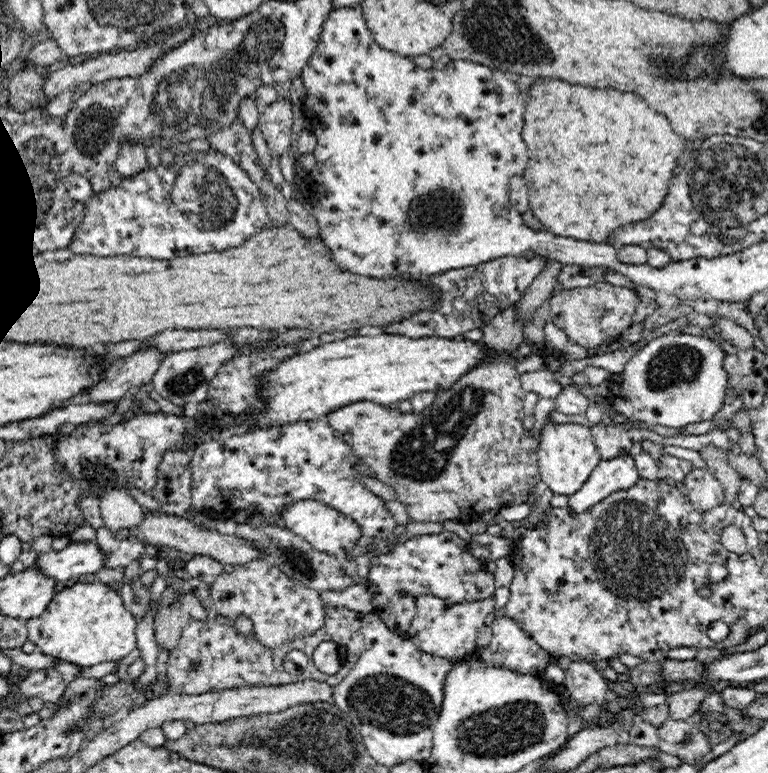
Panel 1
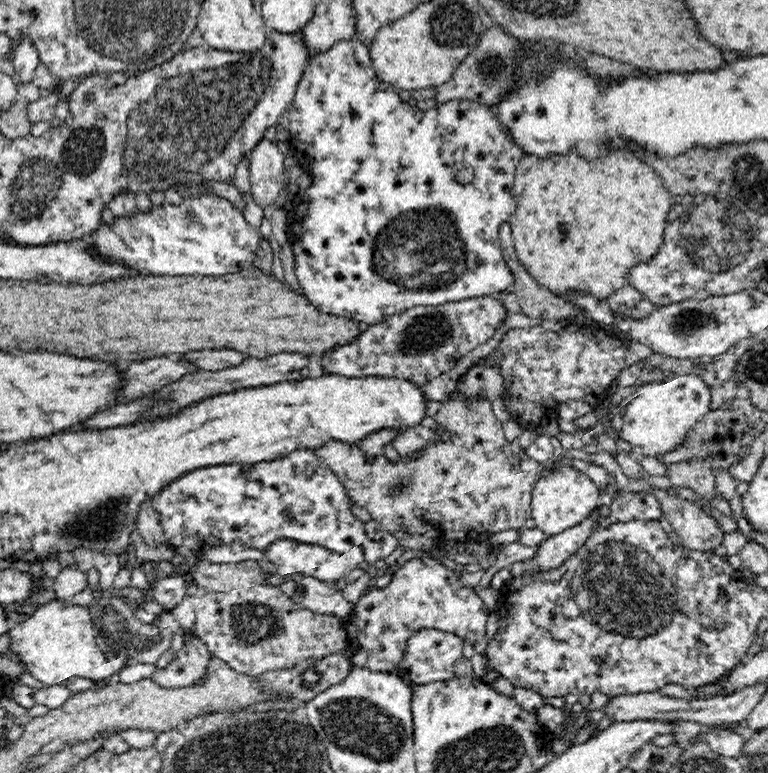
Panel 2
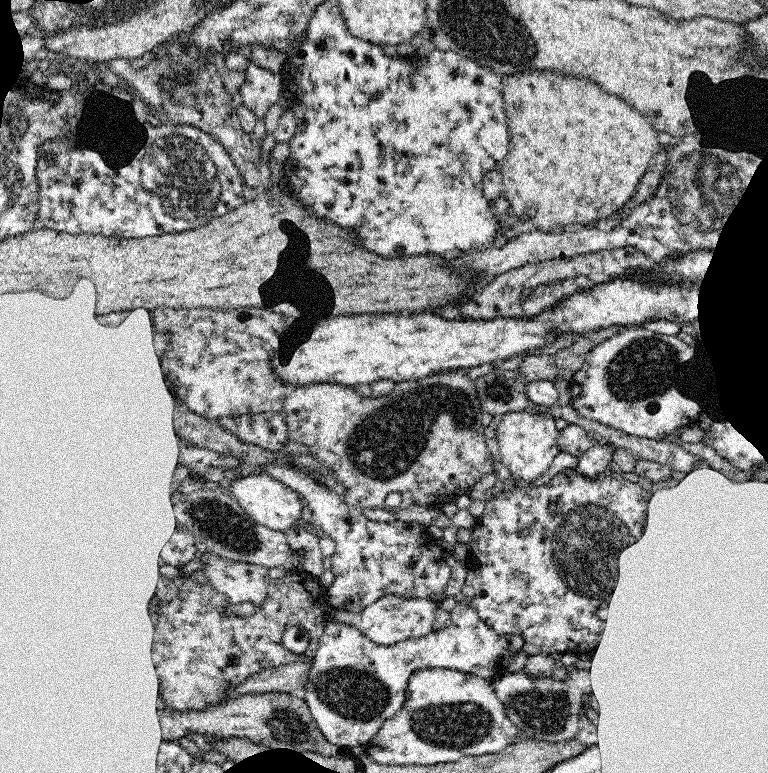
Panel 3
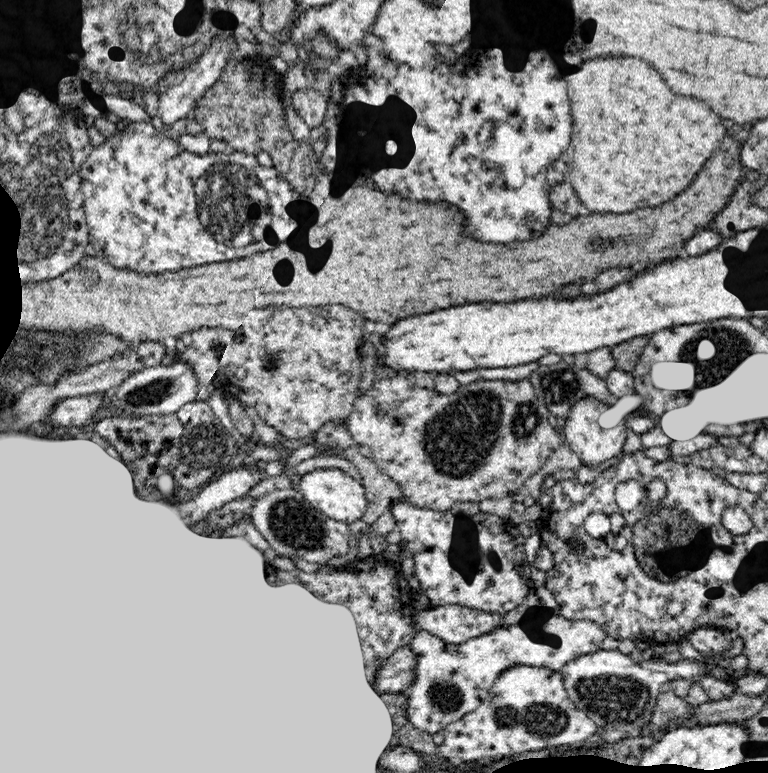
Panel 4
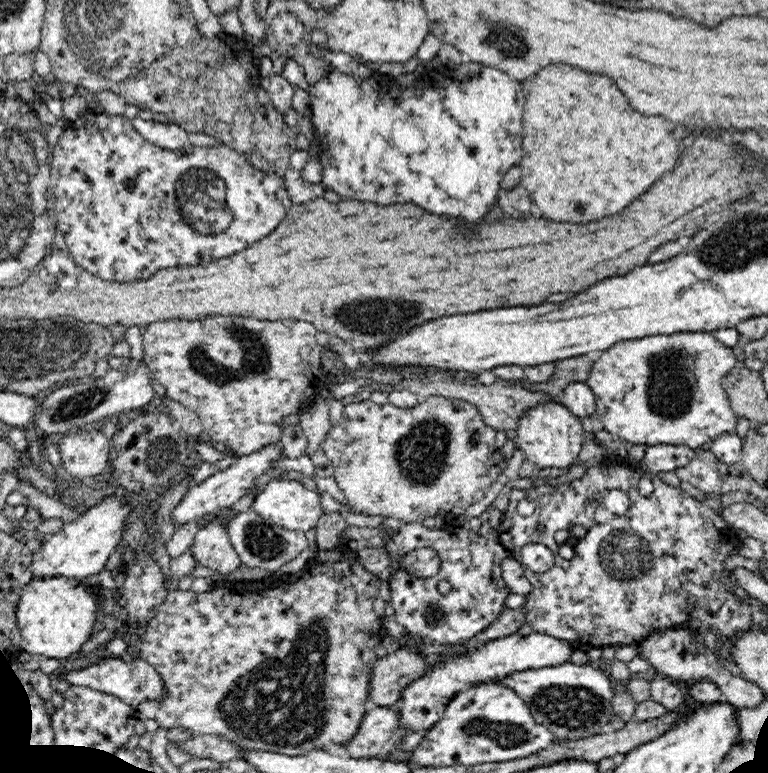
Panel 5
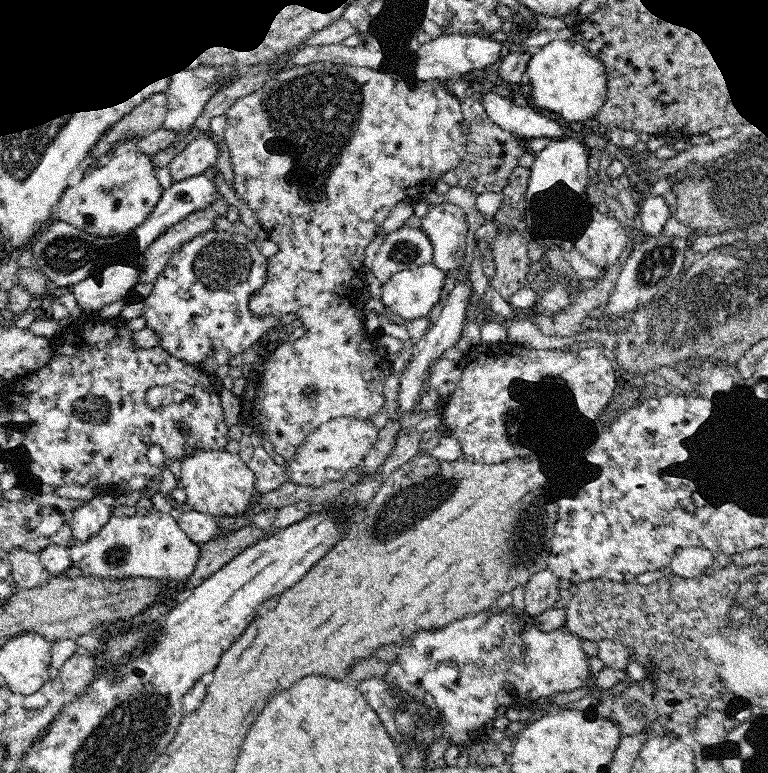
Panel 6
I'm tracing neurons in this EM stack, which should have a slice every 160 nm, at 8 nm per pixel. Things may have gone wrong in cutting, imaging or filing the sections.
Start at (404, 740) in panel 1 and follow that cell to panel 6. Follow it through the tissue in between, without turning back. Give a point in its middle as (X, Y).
(114, 282)

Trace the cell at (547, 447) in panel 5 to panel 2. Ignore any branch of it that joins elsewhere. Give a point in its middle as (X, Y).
(560, 500)

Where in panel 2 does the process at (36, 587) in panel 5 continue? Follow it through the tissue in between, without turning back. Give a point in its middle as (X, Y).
(58, 644)

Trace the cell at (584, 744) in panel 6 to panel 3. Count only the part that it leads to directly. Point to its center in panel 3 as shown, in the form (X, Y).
(384, 1)

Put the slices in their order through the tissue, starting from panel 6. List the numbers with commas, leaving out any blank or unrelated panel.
6, 5, 4, 3, 1, 2

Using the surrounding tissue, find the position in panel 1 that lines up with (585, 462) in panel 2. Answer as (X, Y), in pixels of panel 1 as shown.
(594, 427)

